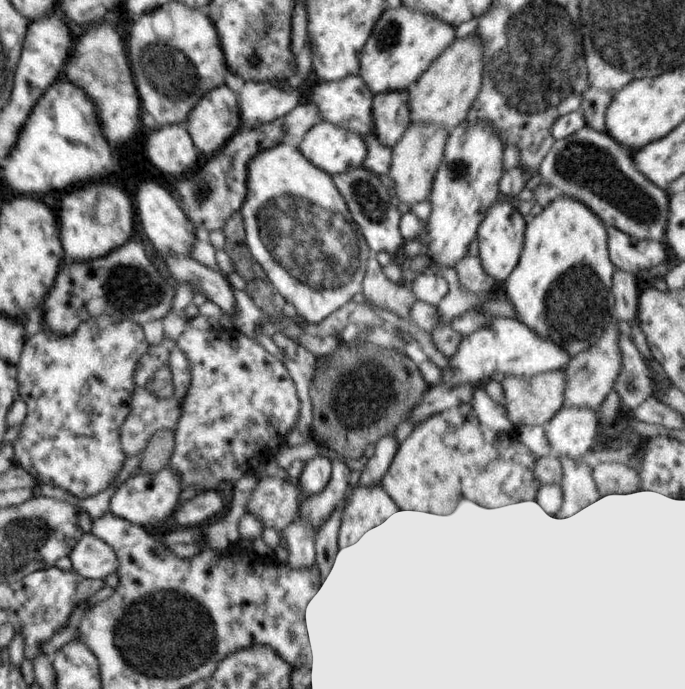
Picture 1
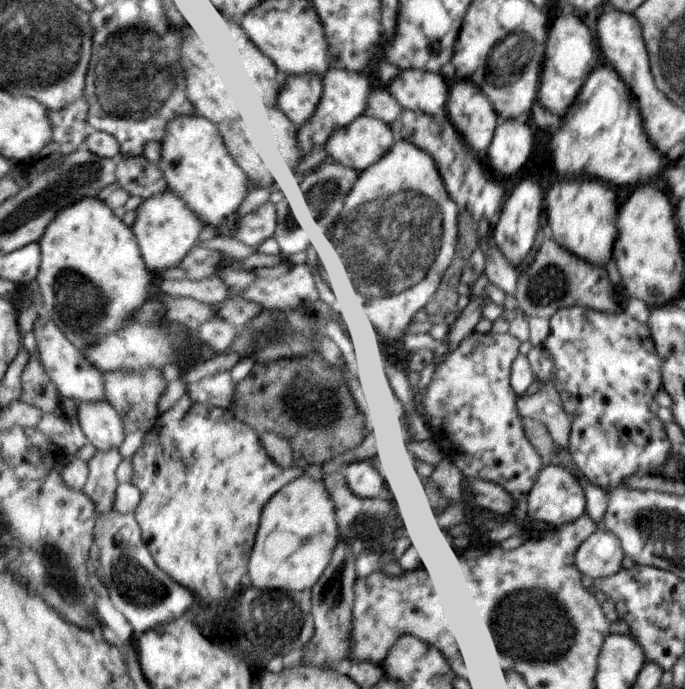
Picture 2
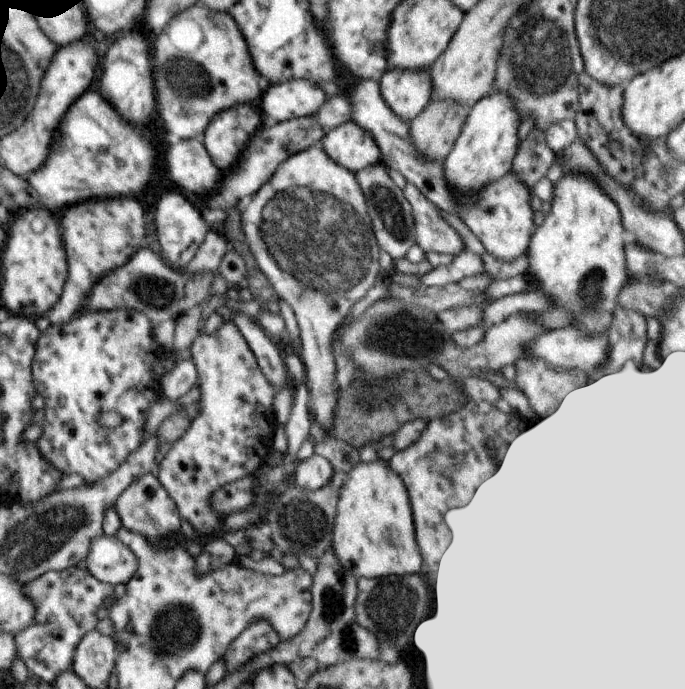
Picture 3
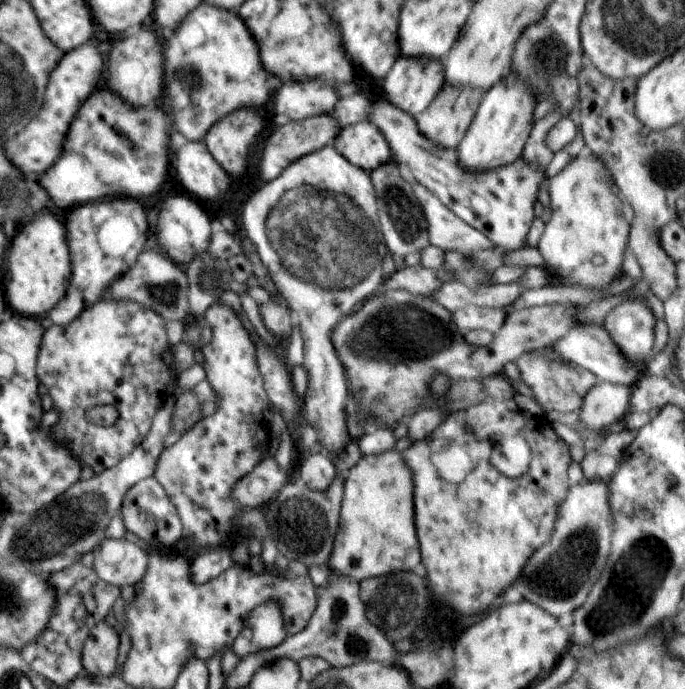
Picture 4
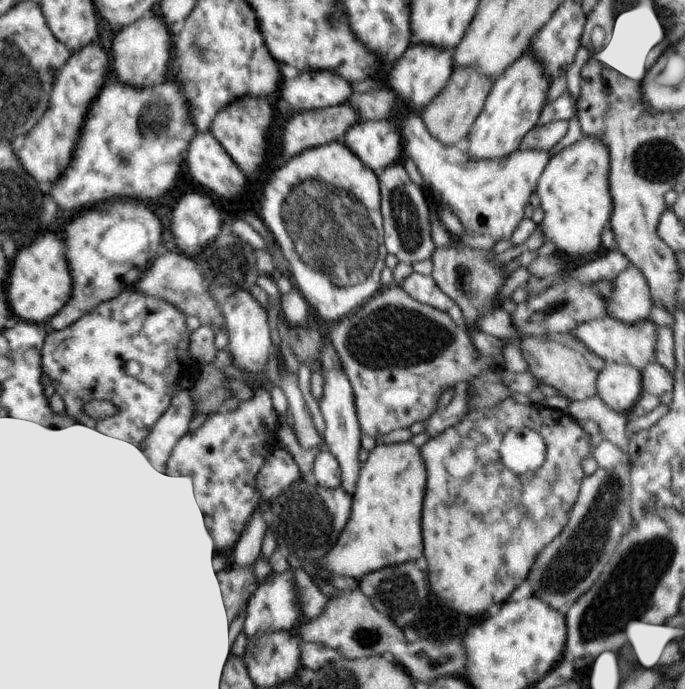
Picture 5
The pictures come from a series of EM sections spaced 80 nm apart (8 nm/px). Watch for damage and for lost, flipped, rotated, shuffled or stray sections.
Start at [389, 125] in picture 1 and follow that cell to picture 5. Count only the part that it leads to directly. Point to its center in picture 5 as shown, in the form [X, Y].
[422, 73]

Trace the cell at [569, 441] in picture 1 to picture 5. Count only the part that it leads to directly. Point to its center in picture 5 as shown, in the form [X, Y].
[620, 386]

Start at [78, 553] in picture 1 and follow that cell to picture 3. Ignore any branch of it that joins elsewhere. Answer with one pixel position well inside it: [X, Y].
[110, 560]

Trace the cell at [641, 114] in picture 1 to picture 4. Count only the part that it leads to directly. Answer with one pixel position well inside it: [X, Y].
[674, 92]

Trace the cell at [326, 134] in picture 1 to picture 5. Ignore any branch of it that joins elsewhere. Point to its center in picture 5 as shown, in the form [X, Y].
[379, 144]

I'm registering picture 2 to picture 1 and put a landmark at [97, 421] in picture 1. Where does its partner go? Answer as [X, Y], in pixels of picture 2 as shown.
[595, 412]

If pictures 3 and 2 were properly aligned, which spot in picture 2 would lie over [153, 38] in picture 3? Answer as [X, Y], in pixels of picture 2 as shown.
[537, 15]

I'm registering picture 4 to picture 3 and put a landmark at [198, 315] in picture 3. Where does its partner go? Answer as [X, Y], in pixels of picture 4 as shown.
[198, 315]

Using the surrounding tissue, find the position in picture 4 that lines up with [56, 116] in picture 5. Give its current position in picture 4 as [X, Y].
[55, 115]

